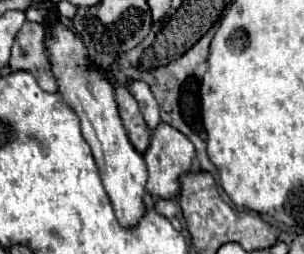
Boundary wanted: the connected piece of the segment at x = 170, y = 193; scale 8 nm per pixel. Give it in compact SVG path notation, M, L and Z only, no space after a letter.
M159 123L157 129L151 135L151 145L143 155L147 171L149 171L149 179L147 179L147 191L155 197L155 199L175 199L177 191L179 191L179 177L183 173L187 173L193 165L195 159L195 147L193 143L179 133L175 127L167 125L167 123Z

